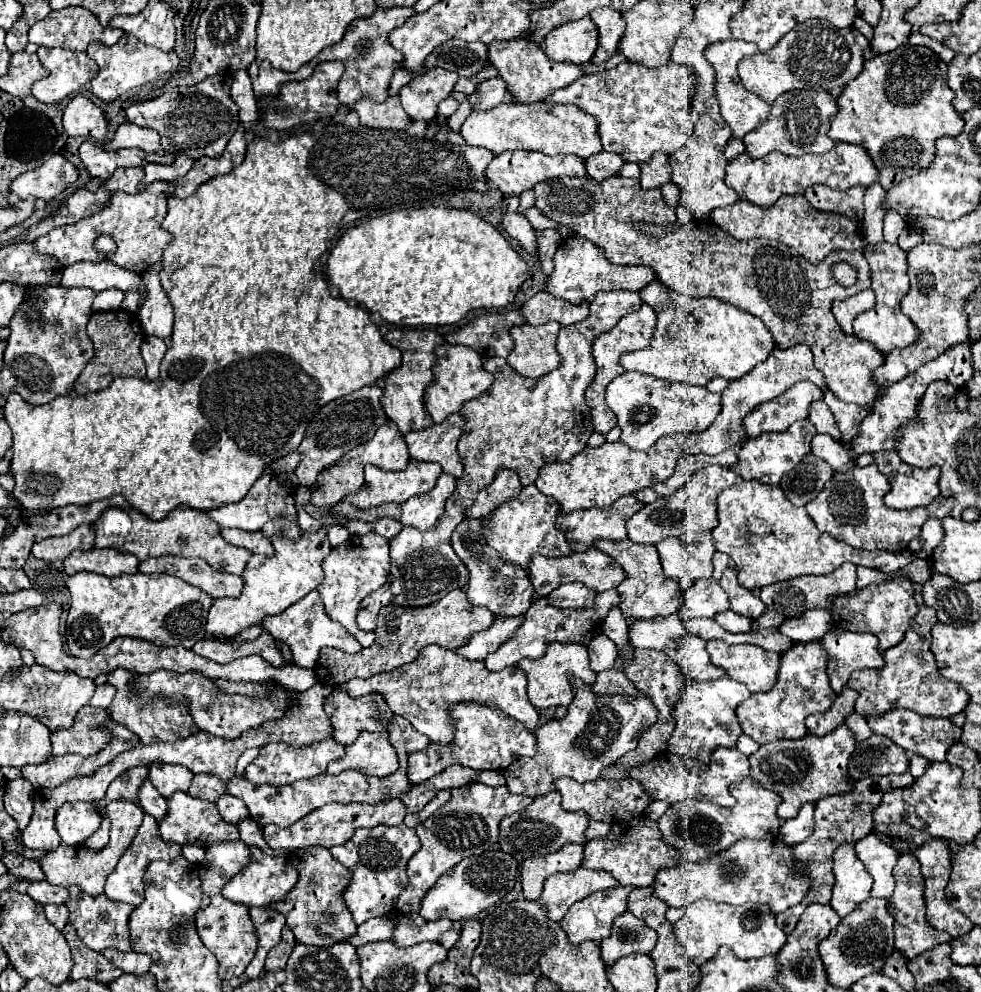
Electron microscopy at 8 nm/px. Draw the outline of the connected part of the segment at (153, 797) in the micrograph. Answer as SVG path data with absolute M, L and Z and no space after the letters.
M150 781L142 783L142 789L138 795L140 795L140 805L146 813L154 815L156 819L166 817L166 799L162 799L162 795L158 795L158 791L150 785Z

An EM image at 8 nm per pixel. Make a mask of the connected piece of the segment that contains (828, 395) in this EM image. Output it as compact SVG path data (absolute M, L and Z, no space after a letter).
M824 391L824 403L830 407L830 411L834 413L836 417L836 423L844 435L844 443L848 443L856 431L858 431L858 423L868 415L868 411L860 405L854 405L854 403L844 403L840 401L832 391Z

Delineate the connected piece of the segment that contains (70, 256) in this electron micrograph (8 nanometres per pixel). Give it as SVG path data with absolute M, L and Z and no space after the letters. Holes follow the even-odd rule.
M158 181L148 185L144 191L136 195L126 195L122 191L112 193L110 203L102 207L98 213L74 225L52 229L50 233L38 237L34 241L34 247L38 253L54 255L64 265L78 261L90 261L90 263L110 261L128 271L144 273L146 269L150 269L154 263L162 259L162 251L170 243L170 233L162 229L162 219L166 217L166 197L170 191L172 185ZM98 235L110 235L116 243L116 251L110 255L100 255L100 251L94 247Z

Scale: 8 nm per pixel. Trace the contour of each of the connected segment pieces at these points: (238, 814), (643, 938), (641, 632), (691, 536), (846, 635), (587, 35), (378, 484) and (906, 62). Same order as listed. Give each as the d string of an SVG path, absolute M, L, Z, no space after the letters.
M228 793L222 795L222 797L216 801L216 807L218 807L222 819L228 821L228 823L234 823L234 825L236 825L238 821L242 821L242 819L248 817L248 811L246 811L246 805L242 803L242 799L236 799L236 797L228 795Z
M630 911L614 919L612 935L602 939L600 953L606 965L614 965L618 959L634 953L650 953L656 945L656 931L650 929L642 919L634 917Z
M680 615L654 617L654 619L636 619L628 625L628 639L634 647L656 649L656 651L674 651L674 641L686 633L686 625Z
M686 533L682 537L672 537L666 539L662 543L658 543L658 555L660 555L660 563L664 567L664 573L668 577L674 577L680 585L682 591L686 591L686 587L694 585L698 579L708 579L712 577L712 555L714 555L714 543L712 543L712 533Z
M840 627L830 629L822 637L828 651L828 677L830 687L840 693L852 671L856 669L882 669L884 659L878 651L878 637L866 633L852 633Z
M590 17L564 23L550 31L544 41L544 51L550 61L584 65L598 49L598 29Z
M410 459L408 467L402 469L402 471L382 471L380 467L374 467L374 465L366 465L364 467L366 471L366 477L364 477L364 483L366 487L362 487L362 491L356 491L352 493L350 497L344 497L346 501L350 501L352 505L364 509L364 507L372 507L372 505L382 505L382 503L404 503L408 501L410 497L414 495L422 495L422 493L428 493L434 489L436 485L436 479L440 477L442 473L442 467L438 467L438 463L422 463L422 461L416 461L416 459Z
M904 47L872 57L864 63L862 73L854 81L850 81L838 97L838 113L830 119L832 127L828 131L828 137L832 141L862 145L868 151L872 163L878 167L878 183L884 189L892 189L902 179L916 175L932 163L936 141L940 137L956 137L964 127L960 113L952 105L954 93L946 83L946 71L946 63L928 47Z

